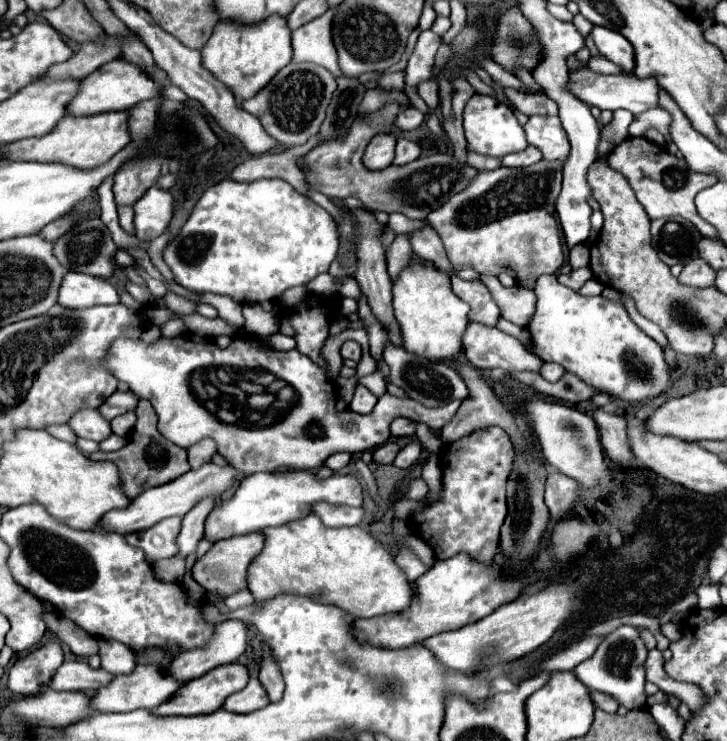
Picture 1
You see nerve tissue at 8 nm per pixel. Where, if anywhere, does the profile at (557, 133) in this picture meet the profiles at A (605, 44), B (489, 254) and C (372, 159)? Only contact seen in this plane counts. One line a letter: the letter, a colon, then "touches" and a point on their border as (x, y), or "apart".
A: apart
B: touches (552, 160)
C: apart

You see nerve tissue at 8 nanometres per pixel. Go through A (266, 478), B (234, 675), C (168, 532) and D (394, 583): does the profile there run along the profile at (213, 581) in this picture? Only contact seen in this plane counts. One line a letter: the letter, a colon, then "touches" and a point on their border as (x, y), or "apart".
A: touches (236, 535)
B: apart
C: apart
D: touches (255, 558)

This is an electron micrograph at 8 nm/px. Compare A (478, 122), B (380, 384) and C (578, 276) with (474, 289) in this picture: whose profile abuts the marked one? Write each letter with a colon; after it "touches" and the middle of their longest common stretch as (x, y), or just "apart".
A: apart
B: apart
C: apart

